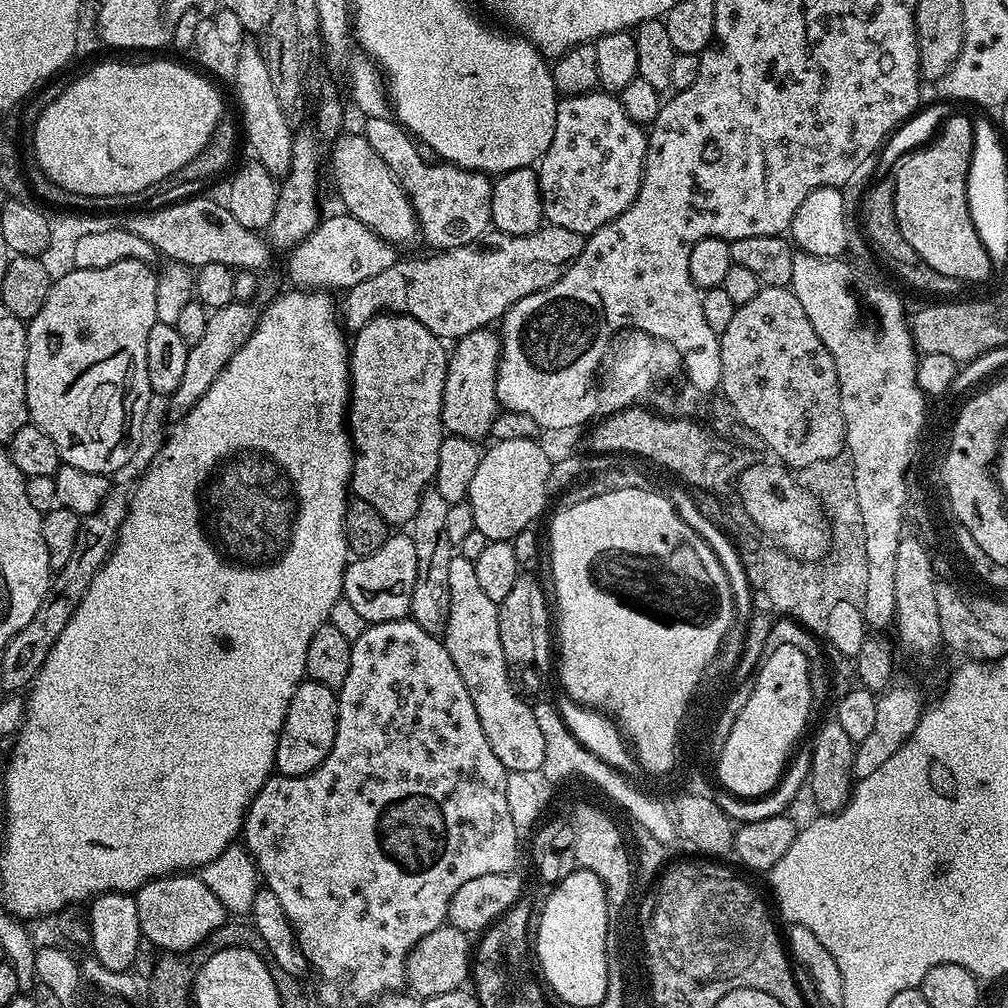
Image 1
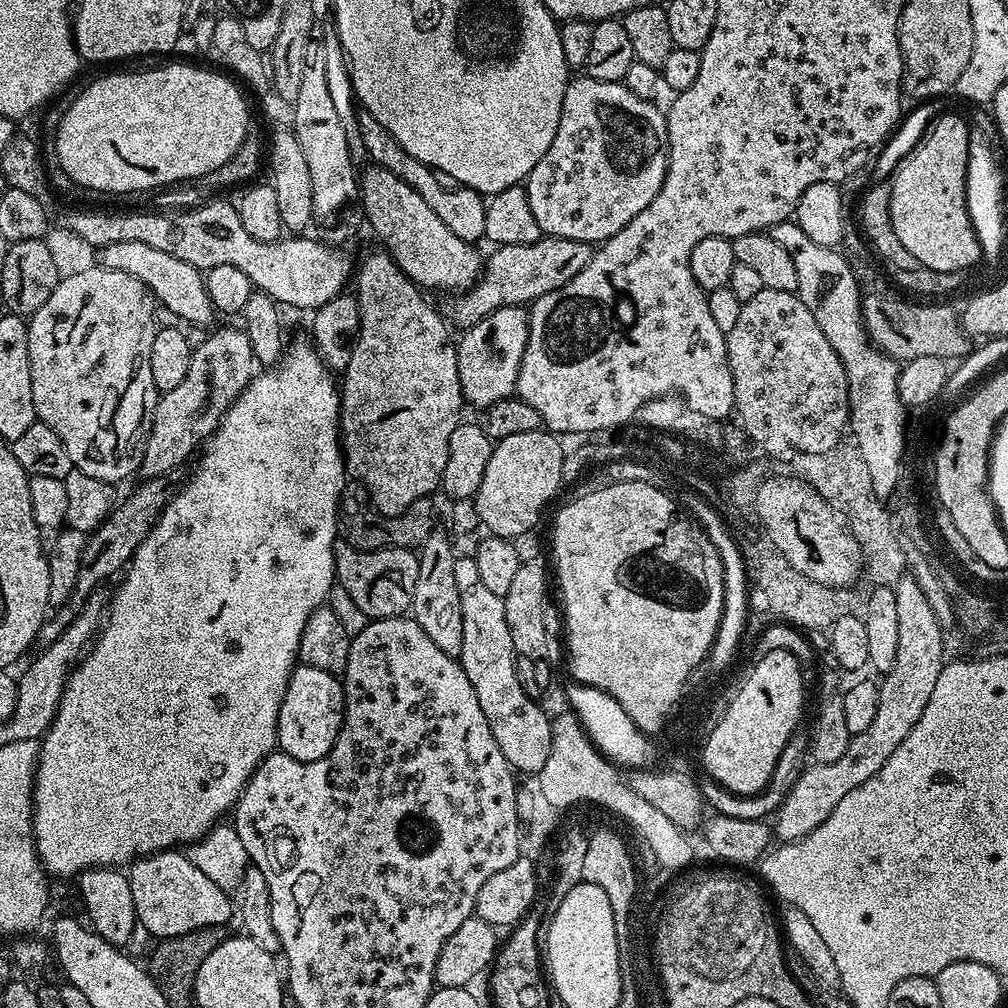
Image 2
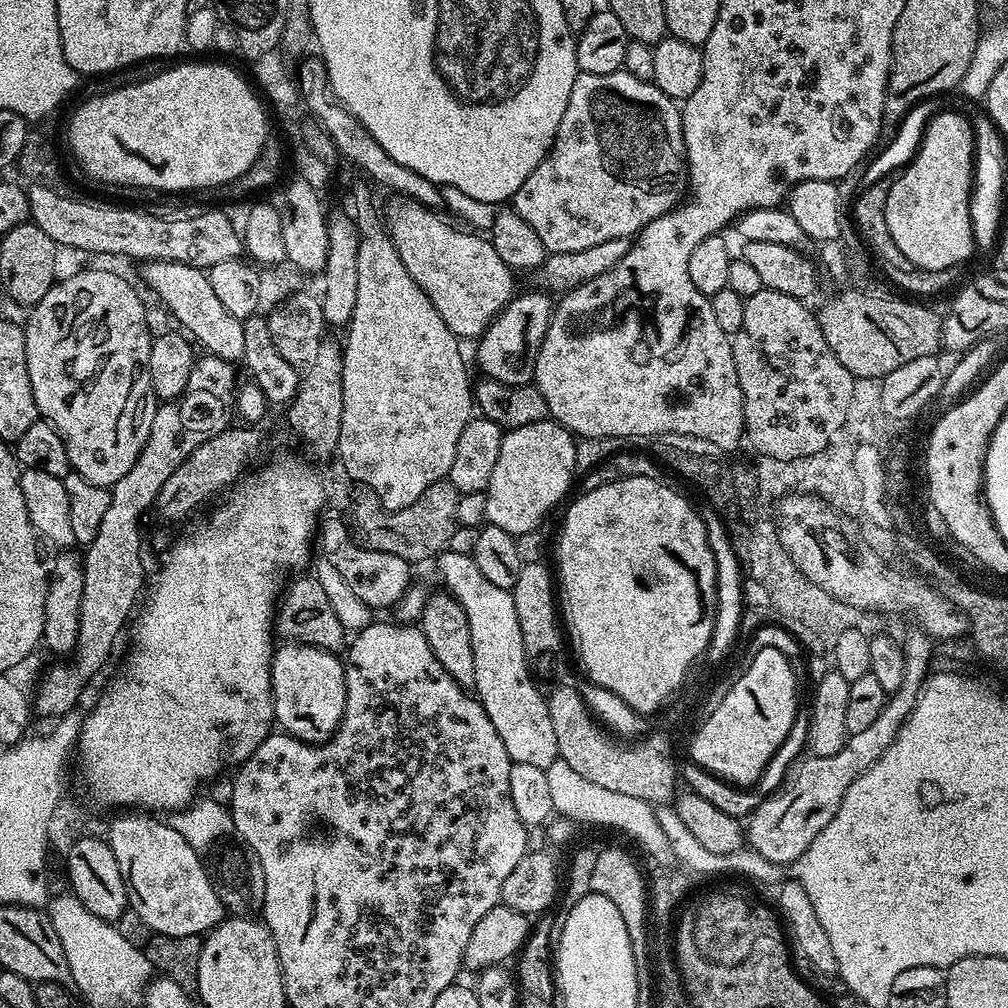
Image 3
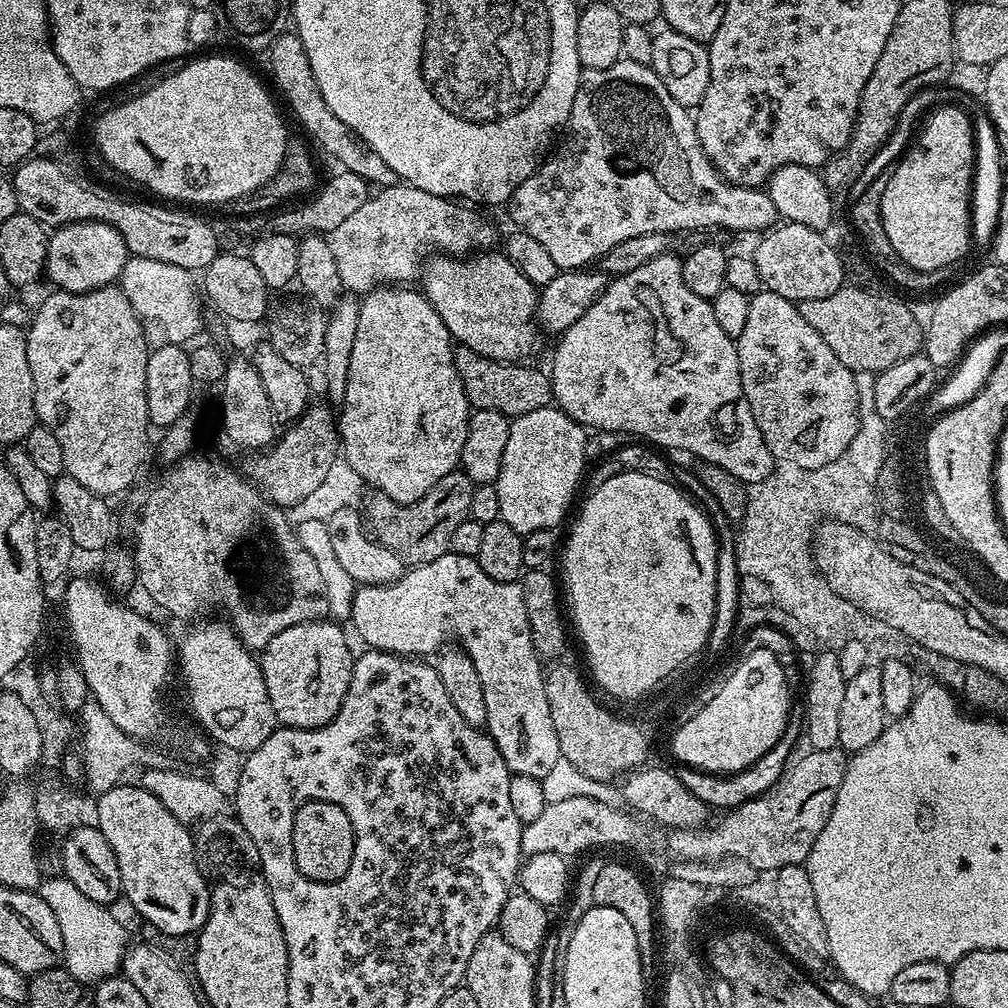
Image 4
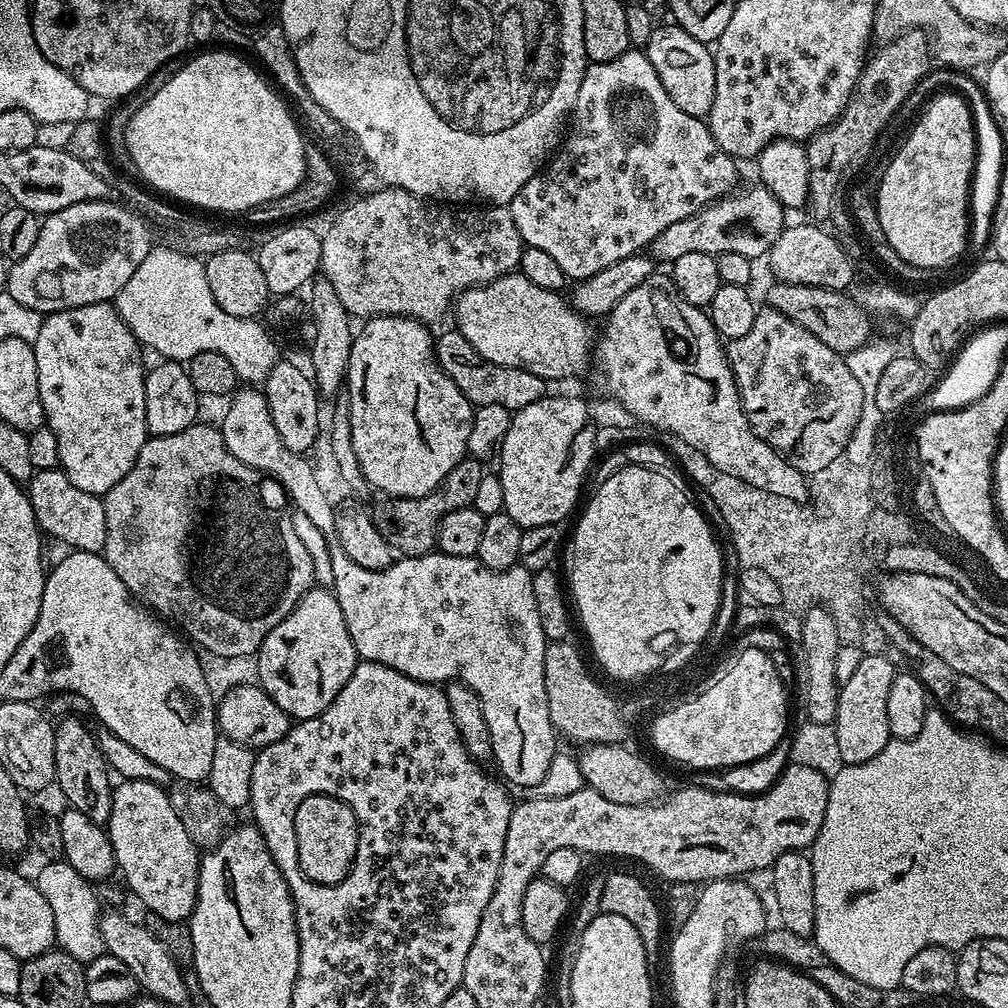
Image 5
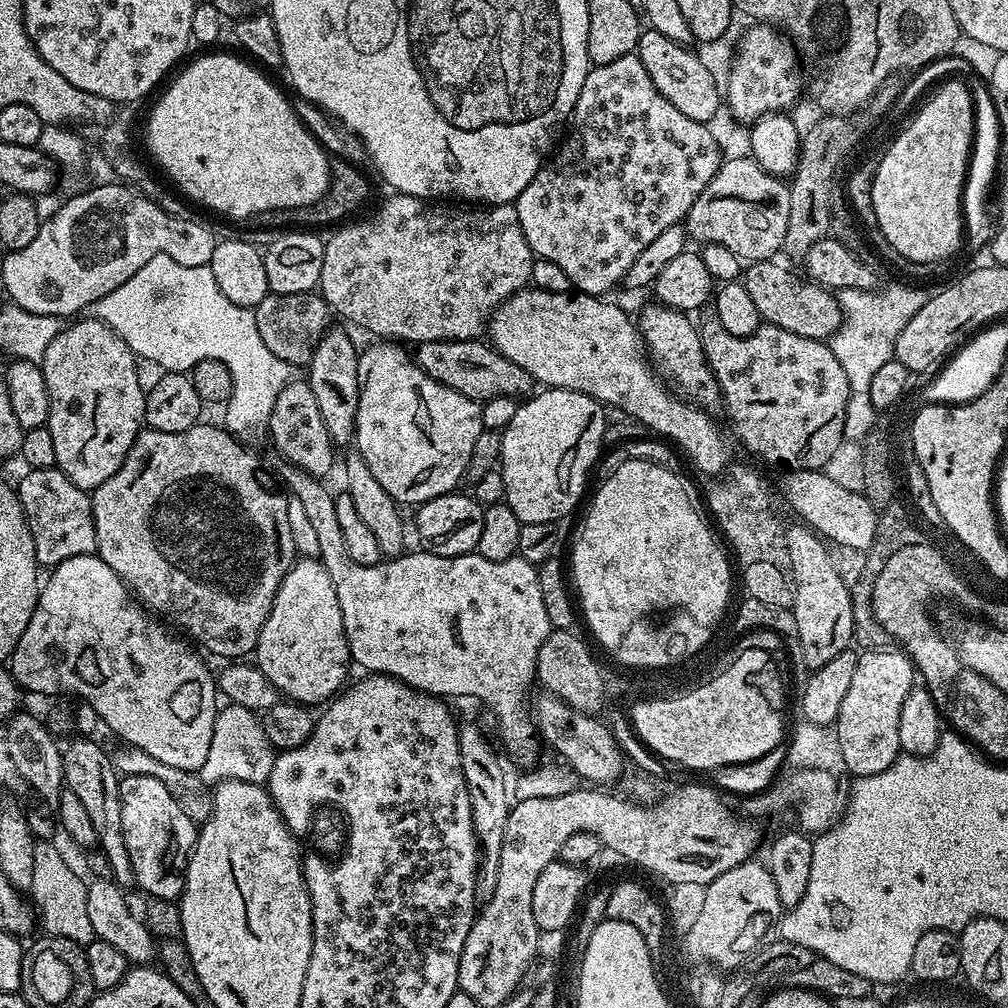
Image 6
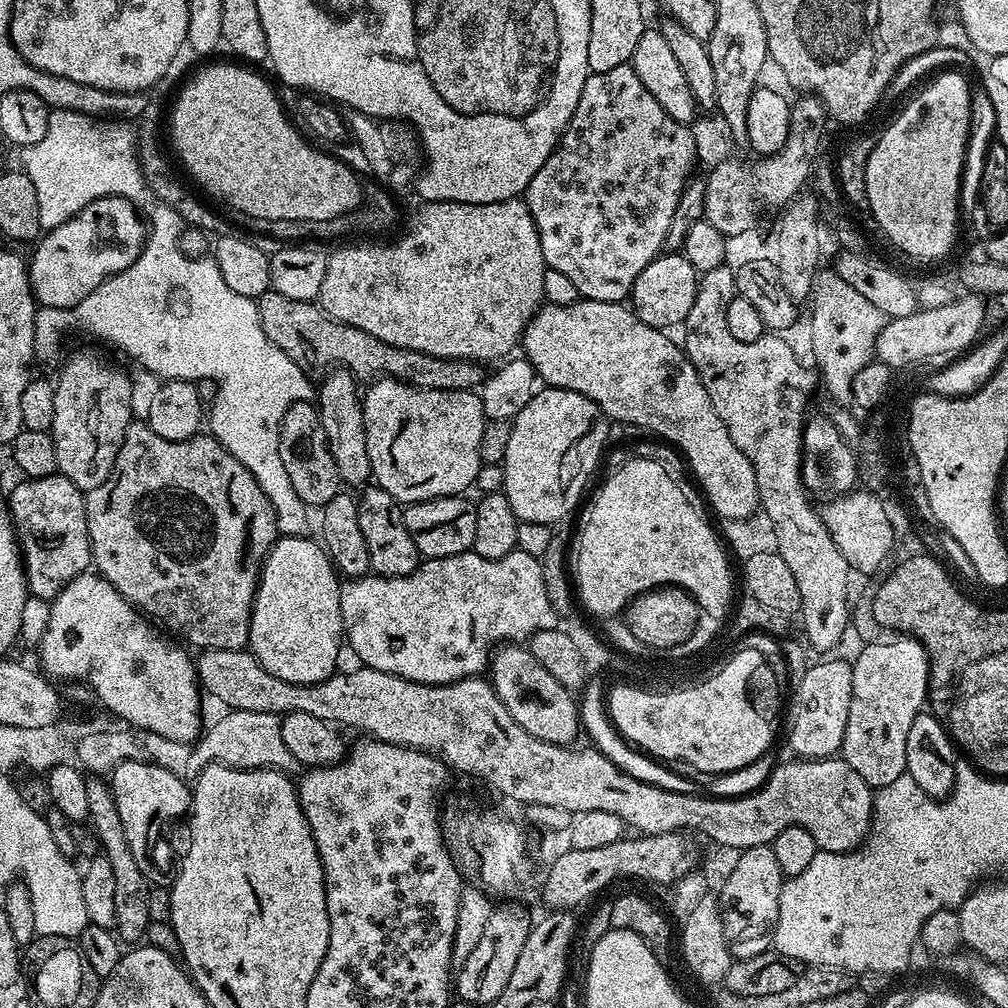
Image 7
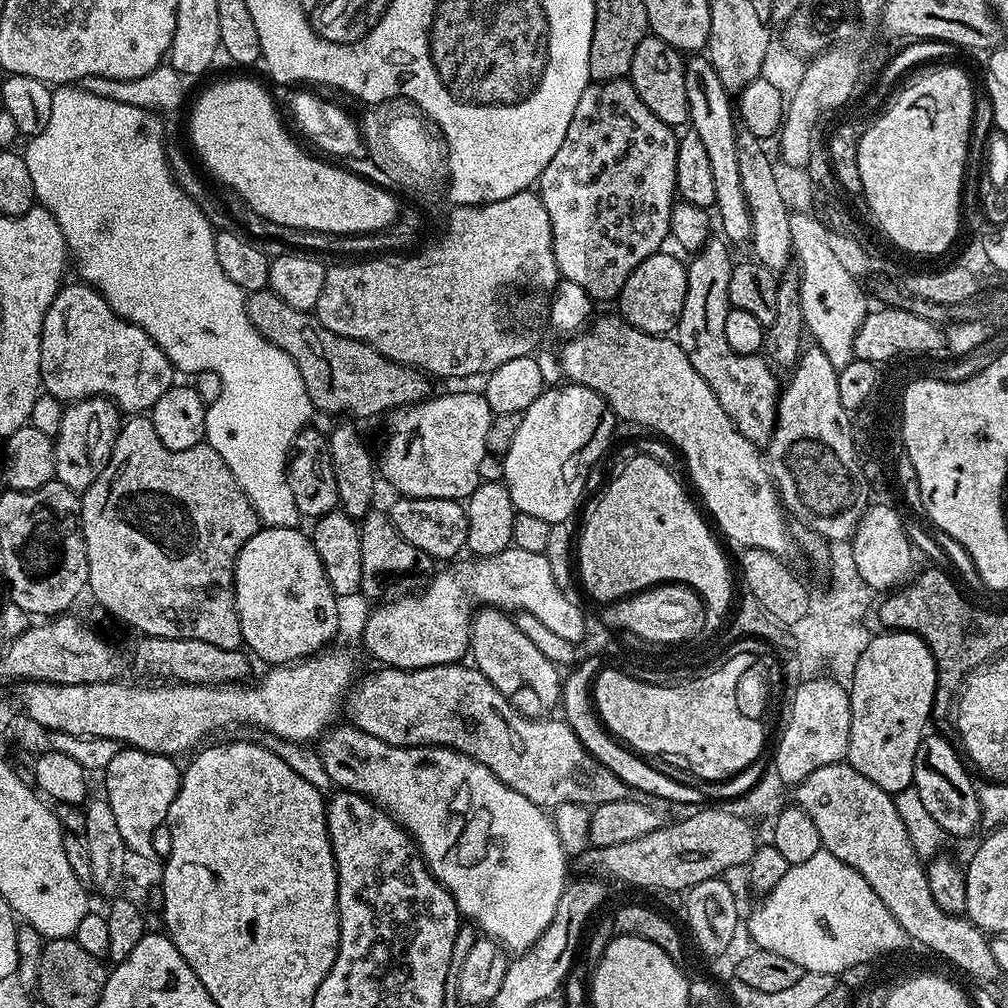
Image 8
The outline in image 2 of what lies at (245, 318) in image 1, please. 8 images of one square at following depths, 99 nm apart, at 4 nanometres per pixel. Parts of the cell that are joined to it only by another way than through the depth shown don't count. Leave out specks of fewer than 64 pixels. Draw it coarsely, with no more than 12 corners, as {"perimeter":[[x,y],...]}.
{"perimeter":[[243,327],[209,331],[157,399],[139,475],[168,476],[257,368]]}

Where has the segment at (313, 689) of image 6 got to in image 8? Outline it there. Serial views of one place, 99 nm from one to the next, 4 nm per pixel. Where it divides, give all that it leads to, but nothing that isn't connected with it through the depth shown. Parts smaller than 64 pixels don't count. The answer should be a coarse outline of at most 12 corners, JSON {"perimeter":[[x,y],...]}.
{"perimeter":[[261,527],[234,570],[265,665],[329,647],[338,598],[307,531]]}

